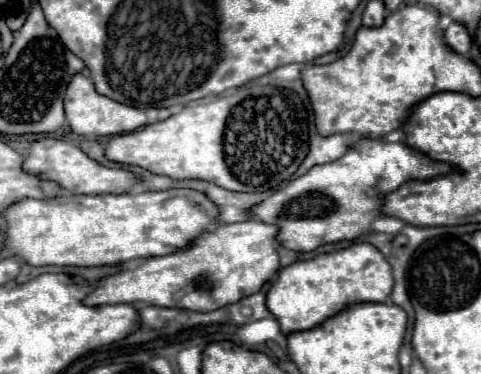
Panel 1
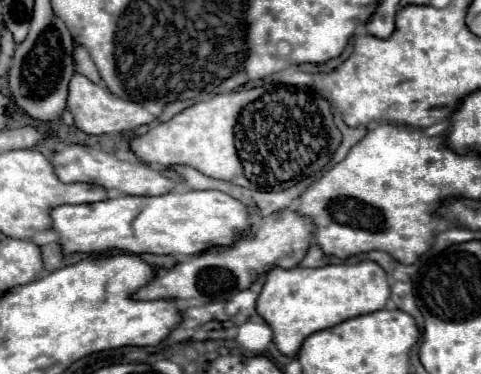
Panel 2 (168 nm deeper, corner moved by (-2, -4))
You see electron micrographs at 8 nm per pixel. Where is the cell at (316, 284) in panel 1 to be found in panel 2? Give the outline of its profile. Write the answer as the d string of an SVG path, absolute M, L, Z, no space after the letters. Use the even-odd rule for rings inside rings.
M362 261L356 265L326 265L318 269L274 267L266 275L256 311L270 325L278 351L286 357L296 357L302 341L308 335L334 327L350 317L380 311L386 307L388 297L388 277L384 269L372 261Z

